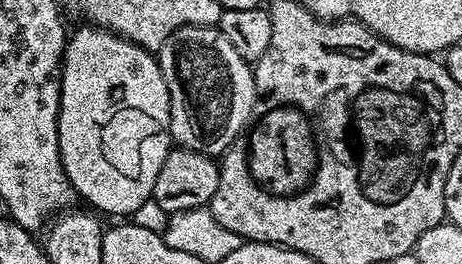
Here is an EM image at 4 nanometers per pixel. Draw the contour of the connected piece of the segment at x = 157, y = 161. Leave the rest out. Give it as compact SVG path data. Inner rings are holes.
M80 26L84 27L67 36L60 69L60 112L56 132L62 165L70 185L81 200L89 203L85 203L89 208L105 211L108 215L120 215L116 217L132 217L144 202L151 200L162 161L166 161L174 147L170 129L170 93L153 52L105 27Z

